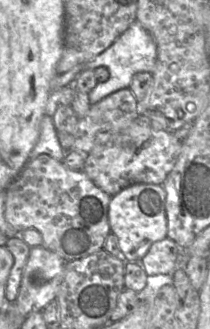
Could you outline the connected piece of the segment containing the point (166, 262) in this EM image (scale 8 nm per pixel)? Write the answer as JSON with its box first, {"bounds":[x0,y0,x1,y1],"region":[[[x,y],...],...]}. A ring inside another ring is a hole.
{"bounds":[141,237,181,277],"region":[[[166,237],[151,245],[141,259],[141,265],[150,277],[171,275],[180,264],[181,251],[172,239]]]}

